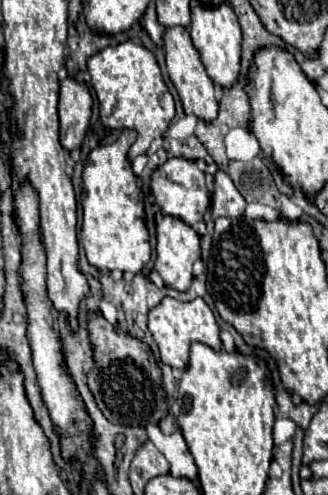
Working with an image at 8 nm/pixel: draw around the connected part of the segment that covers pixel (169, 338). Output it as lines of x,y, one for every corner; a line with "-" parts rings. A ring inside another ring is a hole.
164,297
154,309
150,309
148,329
160,349
160,361
170,367
184,369
188,365
188,349
190,349
192,341
206,343
206,345
214,347
216,351
222,349
222,341
218,335
218,325
216,325
214,313
202,297
196,297
194,301
178,301
172,297

